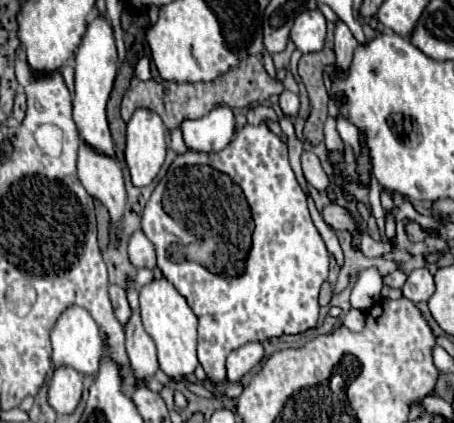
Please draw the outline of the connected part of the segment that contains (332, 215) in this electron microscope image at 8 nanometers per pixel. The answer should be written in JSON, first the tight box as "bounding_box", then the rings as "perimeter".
{"bounding_box":[320,203,358,233],"perimeter":[[[334,203],[334,205],[324,207],[320,213],[322,213],[324,221],[328,225],[332,225],[334,229],[346,229],[350,233],[356,233],[356,229],[358,229],[358,221],[354,219],[354,215],[346,207],[340,207]]]}

